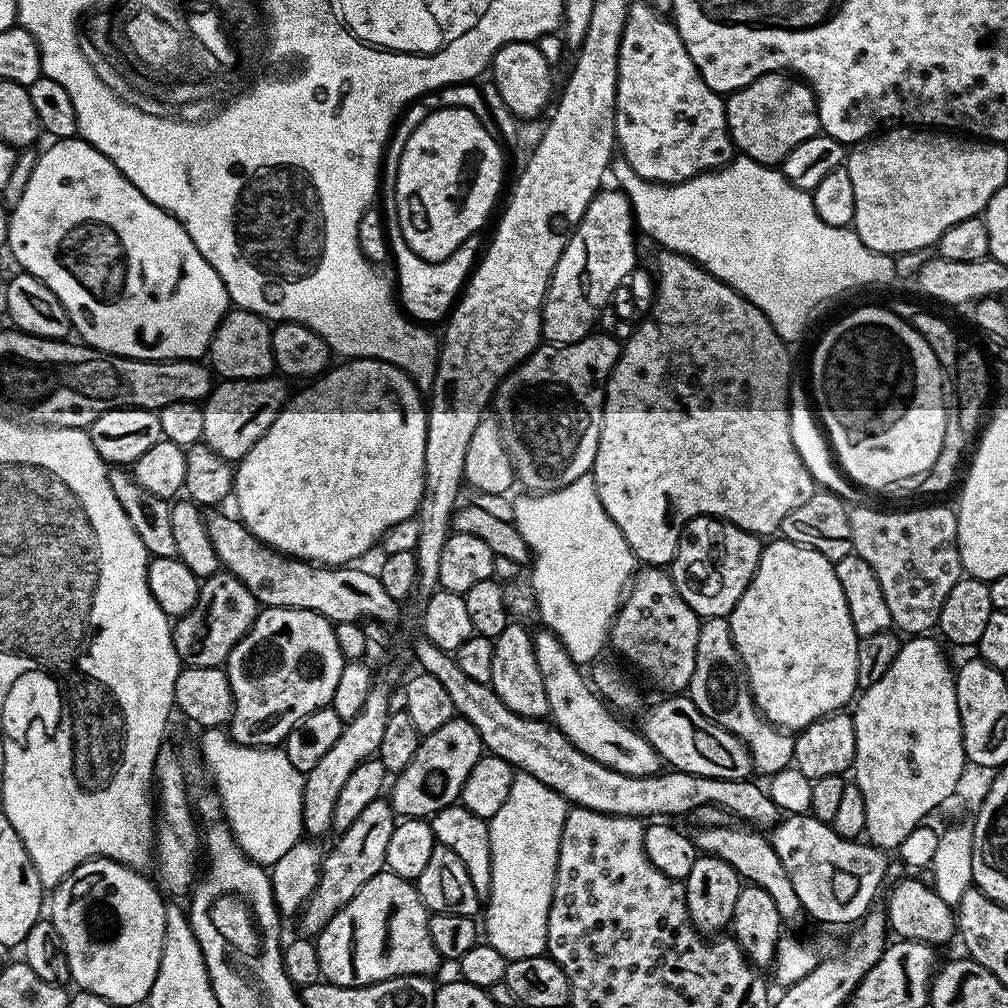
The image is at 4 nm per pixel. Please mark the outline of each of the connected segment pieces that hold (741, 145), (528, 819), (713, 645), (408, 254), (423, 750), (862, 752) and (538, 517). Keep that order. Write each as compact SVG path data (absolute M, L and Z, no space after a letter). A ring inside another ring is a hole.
M768 72L727 97L724 113L732 143L743 155L760 164L779 165L806 138L821 131L816 95L805 81L784 72Z
M526 772L513 775L510 794L502 802L502 810L488 821L490 834L490 890L483 909L482 932L487 943L509 960L545 955L548 946L548 915L554 894L554 878L558 866L558 850L562 826L569 805L550 787Z
M710 616L701 623L698 630L698 654L694 654L694 674L688 683L686 695L694 702L694 706L698 706L698 710L702 710L702 714L706 718L710 718L710 722L722 726L722 730L728 730L730 734L734 734L734 738L738 738L744 743L752 759L753 769L757 773L761 772L766 778L772 778L779 771L793 767L792 759L794 758L796 737L791 731L778 728L775 724L770 723L756 709L756 703L748 685L748 675L744 673L744 663L740 661L740 655L732 641L732 631L725 617Z
M390 212L383 217L384 228L388 231L390 260L391 263L396 263L397 281L395 280L395 283L398 285L398 300L403 311L416 322L440 319L443 321L451 313L462 289L467 285L468 278L472 275L474 265L477 263L482 244L479 244L479 239L476 236L466 238L466 242L462 242L459 250L450 257L452 268L444 268L448 266L441 266L431 260L424 260L418 254L414 254L414 250L410 250L410 246L404 241L396 212ZM398 283L400 283L400 288Z
M453 718L438 726L438 730L421 739L410 764L391 781L392 811L400 818L431 818L438 810L457 803L466 778L470 778L470 770L474 770L484 751L478 730L474 730L470 722Z
M921 634L905 639L898 650L898 658L894 658L894 662L890 662L890 670L886 670L886 674L882 674L882 678L878 678L878 682L874 682L874 686L863 689L854 704L854 709L856 708L856 712L854 711L852 716L856 731L856 762L854 765L856 776L854 776L854 783L858 786L858 790L862 790L862 798L866 801L864 836L867 843L885 850L899 849L900 844L906 842L907 836L917 827L923 825L929 819L927 816L939 804L946 803L955 794L956 787L959 786L960 779L964 776L964 768L966 769L954 672L951 667L948 669L948 660L940 653L941 641L939 639L936 639L937 641L931 640L932 638L931 635Z
M591 474L574 478L570 486L562 486L553 492L520 495L524 496L512 500L511 521L518 534L522 534L531 556L530 583L536 591L539 619L544 619L543 627L553 632L562 646L566 646L576 665L591 665L599 657L596 655L609 643L612 620L622 603L622 593L629 587L637 571L637 558L630 550L622 530L618 530L618 526L614 526L614 522L606 514Z

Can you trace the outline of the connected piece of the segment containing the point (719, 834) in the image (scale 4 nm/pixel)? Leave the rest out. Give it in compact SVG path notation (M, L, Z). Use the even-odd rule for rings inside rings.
M720 825L697 827L691 833L691 837L692 843L703 855L717 856L730 862L730 866L734 866L734 870L740 875L741 881L751 882L755 887L766 890L766 894L774 898L774 906L778 906L781 921L805 919L805 911L802 902L798 900L797 891L791 885L786 868L778 858L778 854L775 853L769 837L763 831L752 826L727 828Z

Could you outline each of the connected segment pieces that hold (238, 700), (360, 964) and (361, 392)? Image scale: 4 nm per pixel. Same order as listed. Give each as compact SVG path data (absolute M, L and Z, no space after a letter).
M261 607L250 630L236 643L228 655L226 671L232 691L232 718L226 725L227 735L247 748L270 748L283 745L292 727L306 714L331 705L334 686L345 666L342 650L338 650L336 625L314 610Z
M387 870L379 872L315 937L314 943L320 959L320 971L323 979L329 984L337 984L343 988L357 988L374 982L382 982L395 976L426 976L435 973L435 968L442 964L438 950L434 950L434 942L430 942L430 926L428 907L422 902L420 891L411 880L404 880L398 874Z
M359 358L340 362L337 366L329 367L328 371L319 378L313 379L305 392L300 392L291 397L284 409L274 418L274 426L254 442L254 446L244 455L234 468L234 501L235 511L239 519L245 524L249 532L275 548L277 552L293 557L297 560L307 560L321 566L348 566L359 556L364 556L372 547L379 545L384 539L386 530L396 526L398 522L406 522L415 517L420 509L424 497L424 463L426 462L426 430L428 429L428 414L426 400L421 389L416 387L416 381L401 368L387 364L384 360L361 360Z

